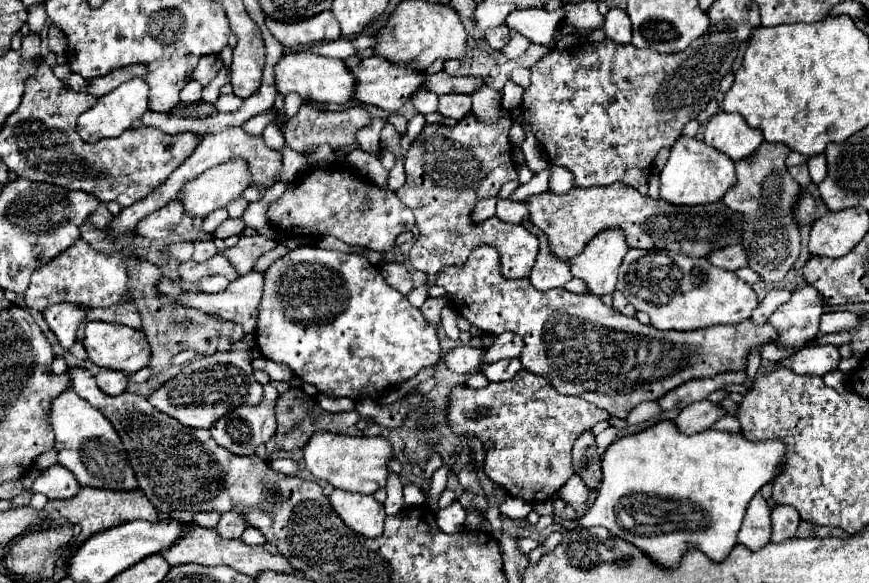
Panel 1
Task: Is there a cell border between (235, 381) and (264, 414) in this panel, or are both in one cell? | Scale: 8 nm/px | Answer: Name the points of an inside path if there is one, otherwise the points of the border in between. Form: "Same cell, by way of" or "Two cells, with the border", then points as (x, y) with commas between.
Two cells, with the border (209, 429), (218, 418), (225, 416), (228, 412), (240, 406), (260, 405), (264, 401), (263, 385)

